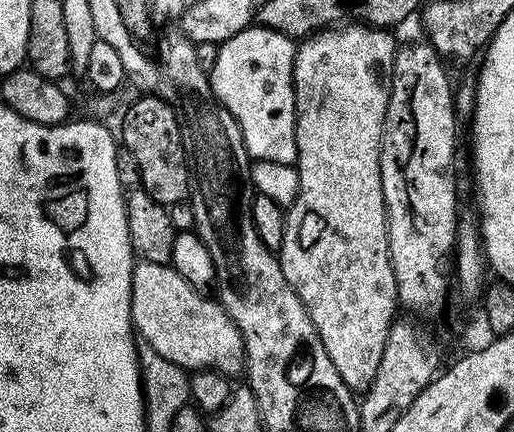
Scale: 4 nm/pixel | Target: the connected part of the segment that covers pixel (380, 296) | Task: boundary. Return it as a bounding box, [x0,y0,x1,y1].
[277,24,400,392]

